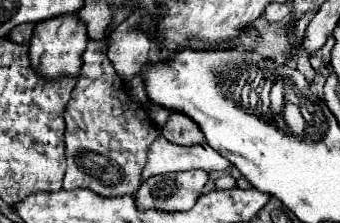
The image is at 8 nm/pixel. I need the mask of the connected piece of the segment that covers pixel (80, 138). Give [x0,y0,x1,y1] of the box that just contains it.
[63,39,159,197]

